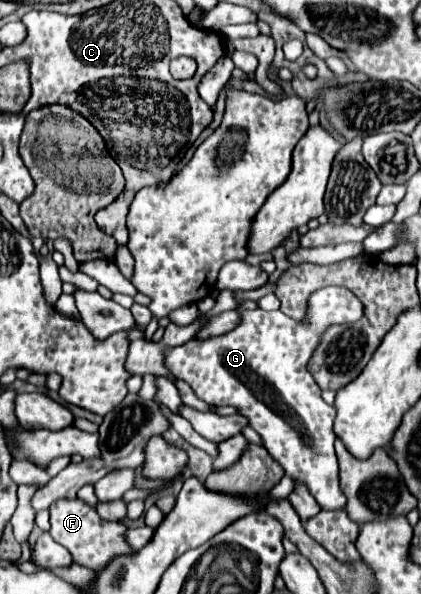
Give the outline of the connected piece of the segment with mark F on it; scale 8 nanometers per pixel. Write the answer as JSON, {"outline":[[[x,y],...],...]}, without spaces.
{"outline":[[[79,499],[73,501],[57,501],[51,505],[51,529],[49,535],[61,543],[73,555],[73,561],[89,567],[89,569],[103,569],[113,557],[117,555],[131,555],[133,549],[125,543],[125,525],[105,521],[97,515],[95,509],[81,503]]]}

